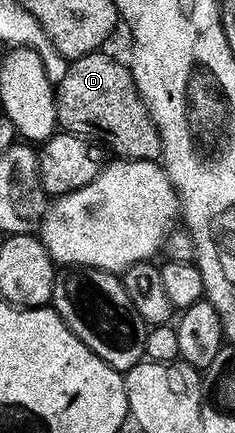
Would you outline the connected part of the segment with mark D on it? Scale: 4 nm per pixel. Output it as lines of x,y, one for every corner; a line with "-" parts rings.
104,50
91,52
69,63
66,78
54,88
56,123
65,132
99,142
109,153
116,152
112,154
121,160
159,161
164,144
136,89
131,67
106,53

